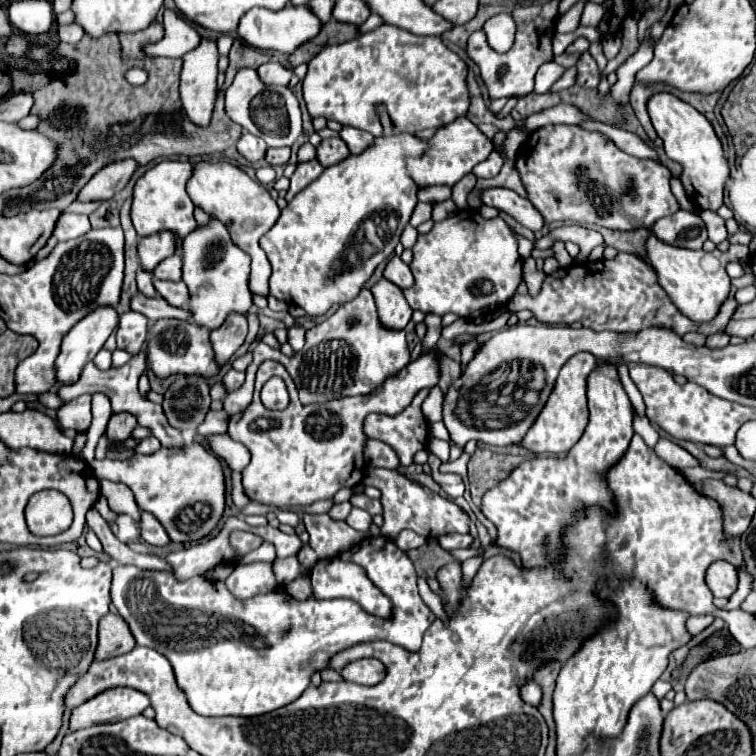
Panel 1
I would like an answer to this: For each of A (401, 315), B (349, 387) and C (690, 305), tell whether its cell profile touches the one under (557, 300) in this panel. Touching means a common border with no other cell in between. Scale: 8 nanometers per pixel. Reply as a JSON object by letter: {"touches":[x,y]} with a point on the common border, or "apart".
{"A":"apart","B":"apart","C":{"touches":[676,306]}}

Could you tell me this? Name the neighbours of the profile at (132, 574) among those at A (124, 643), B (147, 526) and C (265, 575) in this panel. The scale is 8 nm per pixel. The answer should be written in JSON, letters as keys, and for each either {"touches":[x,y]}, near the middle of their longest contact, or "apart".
{"A":{"touches":[128,627]},"B":"apart","C":{"touches":[241,599]}}

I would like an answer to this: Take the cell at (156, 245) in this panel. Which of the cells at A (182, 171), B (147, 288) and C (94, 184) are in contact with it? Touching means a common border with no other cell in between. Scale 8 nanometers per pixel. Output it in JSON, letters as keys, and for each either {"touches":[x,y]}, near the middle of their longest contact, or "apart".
{"A":{"touches":[161,231]},"B":{"touches":[145,269]},"C":"apart"}

